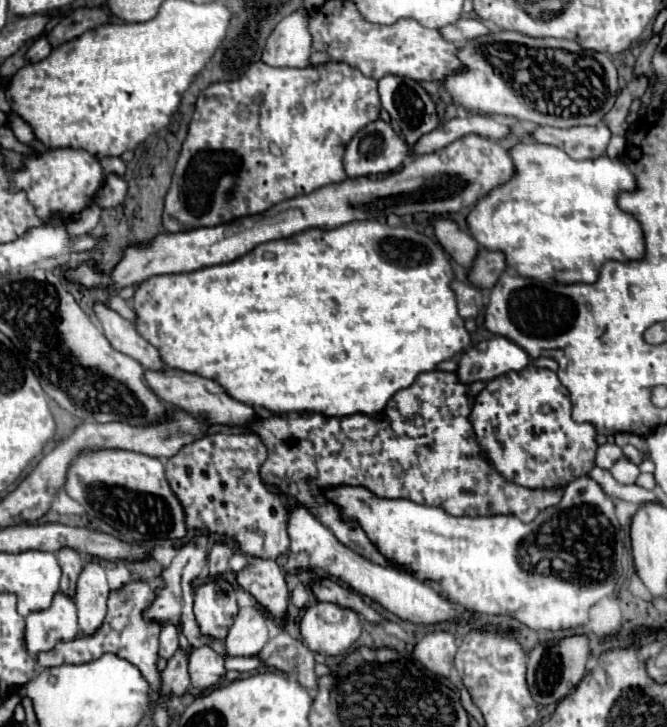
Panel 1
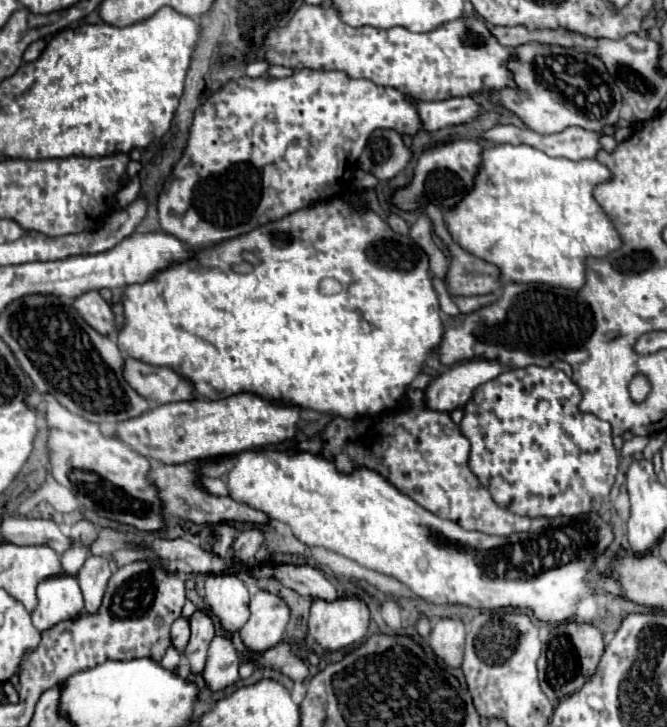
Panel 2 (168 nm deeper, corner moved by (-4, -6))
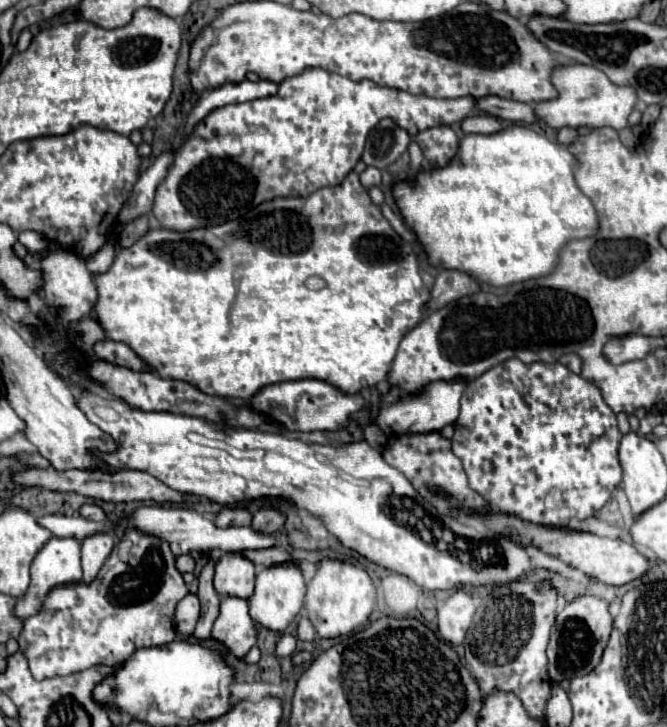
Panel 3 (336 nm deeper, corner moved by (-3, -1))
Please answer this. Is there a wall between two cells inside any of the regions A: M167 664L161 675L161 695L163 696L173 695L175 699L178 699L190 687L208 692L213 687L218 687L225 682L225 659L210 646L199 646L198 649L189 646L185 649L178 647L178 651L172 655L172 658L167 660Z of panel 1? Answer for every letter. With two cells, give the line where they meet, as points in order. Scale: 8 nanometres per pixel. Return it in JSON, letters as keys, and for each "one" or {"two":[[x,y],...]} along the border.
{"A":{"two":[[193,649],[188,657],[188,673],[191,686]]}}

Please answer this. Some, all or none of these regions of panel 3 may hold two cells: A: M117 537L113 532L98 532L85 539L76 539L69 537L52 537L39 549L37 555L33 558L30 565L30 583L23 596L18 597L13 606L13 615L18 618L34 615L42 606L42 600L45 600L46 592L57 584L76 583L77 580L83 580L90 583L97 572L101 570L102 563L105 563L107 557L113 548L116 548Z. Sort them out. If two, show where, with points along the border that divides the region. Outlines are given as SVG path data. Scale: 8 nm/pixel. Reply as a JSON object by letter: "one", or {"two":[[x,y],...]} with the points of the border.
{"A":{"two":[[81,541],[79,557],[82,579]]}}

